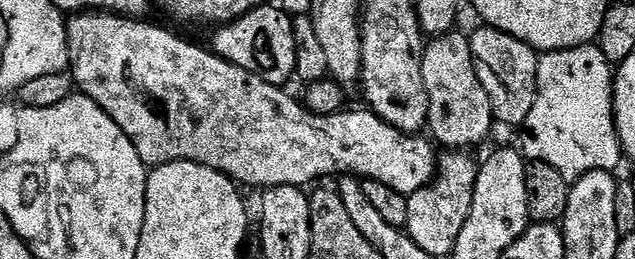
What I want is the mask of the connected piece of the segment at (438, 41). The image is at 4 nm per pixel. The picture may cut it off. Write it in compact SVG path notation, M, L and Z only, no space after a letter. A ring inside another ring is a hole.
M460 30L432 37L423 48L421 73L429 99L427 128L433 131L432 139L438 145L446 144L445 148L449 150L465 150L469 148L468 144L479 143L485 131L495 124L495 117L491 98L487 98L483 82L479 82L470 37Z

